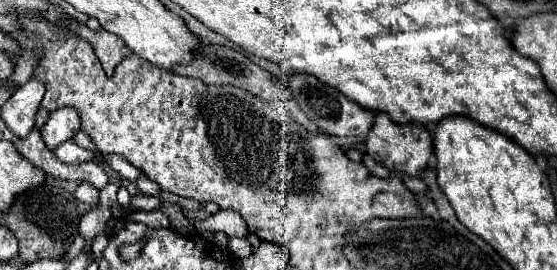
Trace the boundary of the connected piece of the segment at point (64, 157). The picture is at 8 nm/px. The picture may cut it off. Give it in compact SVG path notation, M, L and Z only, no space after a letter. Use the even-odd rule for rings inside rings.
M73 139L67 141L67 143L63 143L63 145L59 145L59 149L55 149L53 153L55 153L55 157L57 157L59 161L69 163L69 165L81 165L81 163L85 163L85 161L89 161L89 159L95 157L93 151L83 149L83 147L77 145Z

